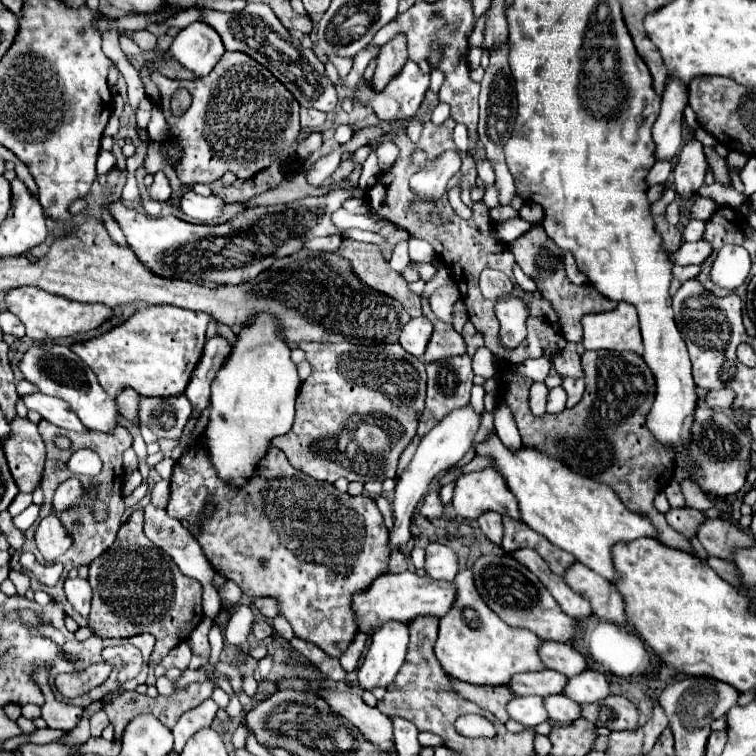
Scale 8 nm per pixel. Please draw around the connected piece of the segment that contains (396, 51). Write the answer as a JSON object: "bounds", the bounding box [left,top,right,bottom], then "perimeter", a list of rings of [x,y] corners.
{"bounds":[372,35,408,91],"perimeter":[[[398,35],[390,43],[382,45],[378,61],[376,61],[374,81],[372,81],[374,91],[382,91],[386,87],[386,83],[392,79],[392,75],[398,75],[398,71],[402,71],[402,67],[406,65],[406,59],[408,59],[406,39],[402,35]]]}

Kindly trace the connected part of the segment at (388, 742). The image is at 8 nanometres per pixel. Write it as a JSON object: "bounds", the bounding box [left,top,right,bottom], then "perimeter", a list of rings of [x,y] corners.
{"bounds":[324,691,394,751],"perimeter":[[[328,691],[324,699],[336,713],[346,717],[358,731],[362,731],[366,741],[380,747],[380,751],[394,751],[392,719],[388,715],[382,715],[376,707],[368,707],[362,697],[352,693]]]}

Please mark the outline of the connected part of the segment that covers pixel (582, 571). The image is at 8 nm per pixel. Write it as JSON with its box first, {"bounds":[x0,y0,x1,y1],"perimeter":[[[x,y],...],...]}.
{"bounds":[564,563,626,623],"perimeter":[[[574,563],[566,575],[564,581],[582,597],[586,597],[592,603],[594,617],[600,621],[610,621],[610,623],[626,623],[626,611],[624,611],[624,599],[616,585],[610,581],[602,579],[596,571],[588,569],[582,563]]]}

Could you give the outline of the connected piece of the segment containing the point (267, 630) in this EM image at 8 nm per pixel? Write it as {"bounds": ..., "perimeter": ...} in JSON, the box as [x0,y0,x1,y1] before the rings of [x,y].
{"bounds":[252,619,274,641],"perimeter":[[[258,619],[254,625],[252,625],[252,635],[258,639],[258,641],[266,641],[268,637],[272,637],[274,629],[272,625],[266,621],[266,619]]]}

